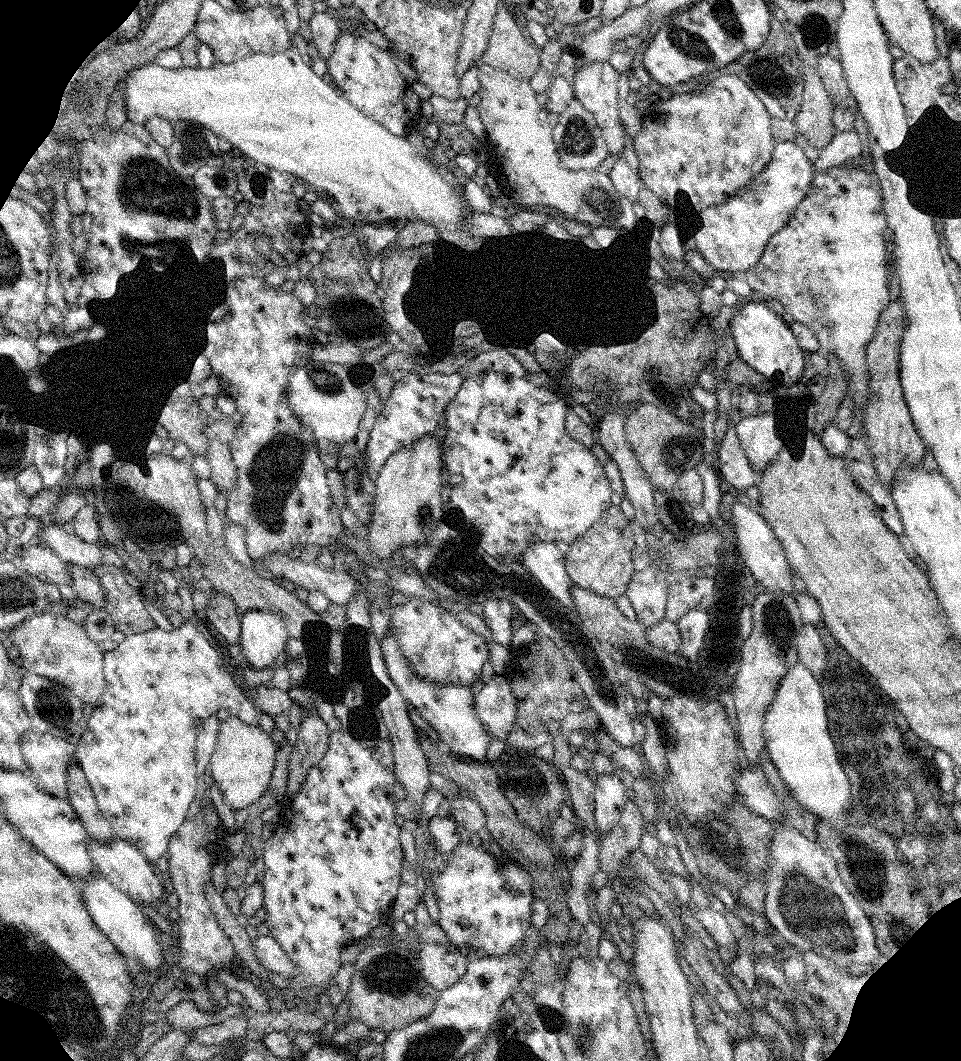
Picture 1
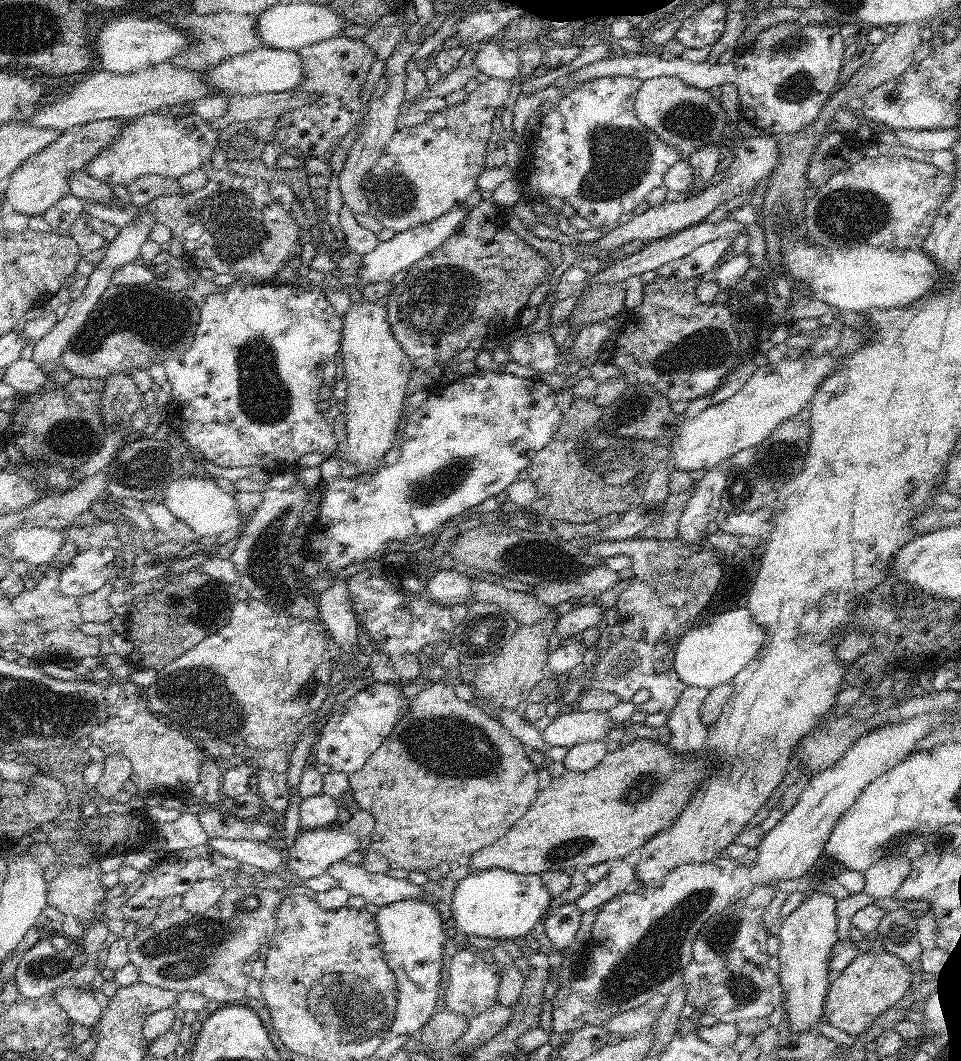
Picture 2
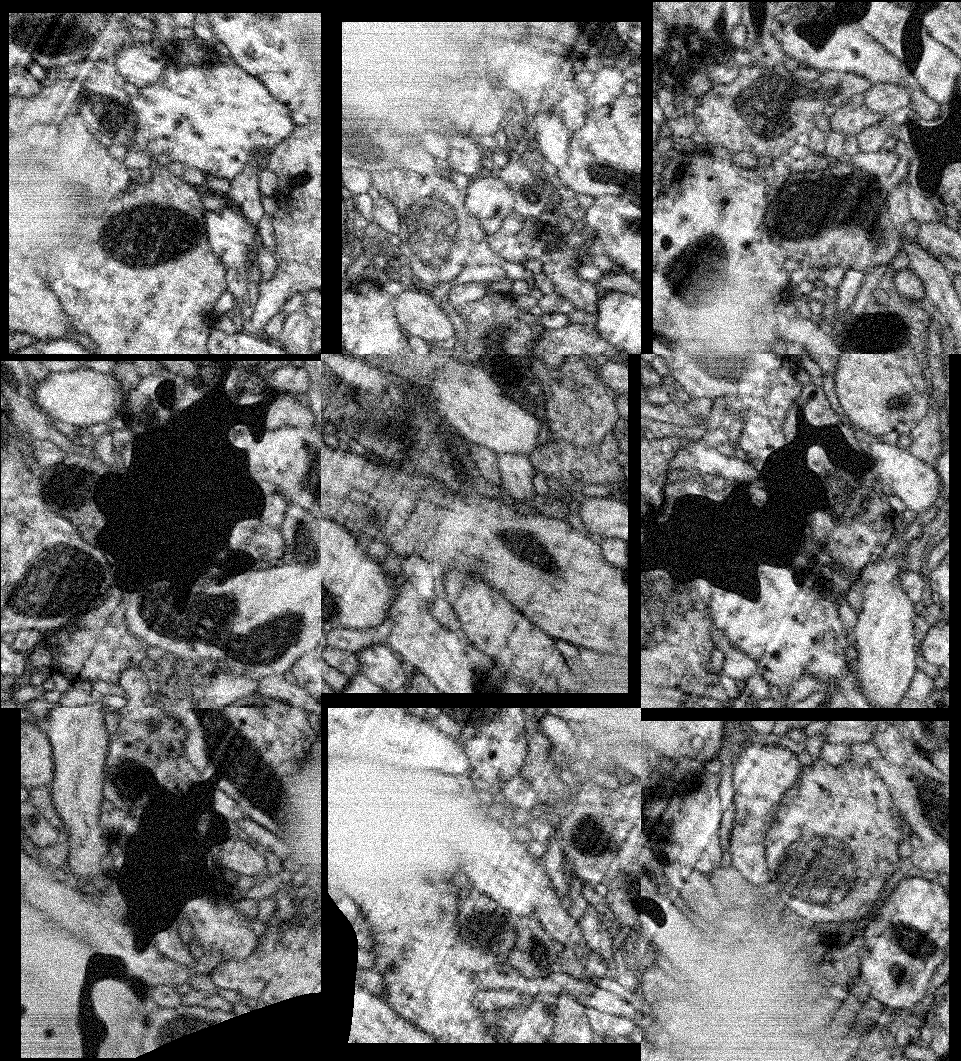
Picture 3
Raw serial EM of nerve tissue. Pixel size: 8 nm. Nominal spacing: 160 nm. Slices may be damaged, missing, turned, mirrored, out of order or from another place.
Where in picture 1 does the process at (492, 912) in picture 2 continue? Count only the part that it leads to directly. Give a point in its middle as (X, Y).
(766, 342)

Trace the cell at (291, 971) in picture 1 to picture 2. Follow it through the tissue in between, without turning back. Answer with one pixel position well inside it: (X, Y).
(496, 62)

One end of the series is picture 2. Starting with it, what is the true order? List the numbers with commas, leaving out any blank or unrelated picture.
2, 3, 1

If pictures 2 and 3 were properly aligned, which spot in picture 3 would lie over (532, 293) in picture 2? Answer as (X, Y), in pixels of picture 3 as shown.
(748, 471)

